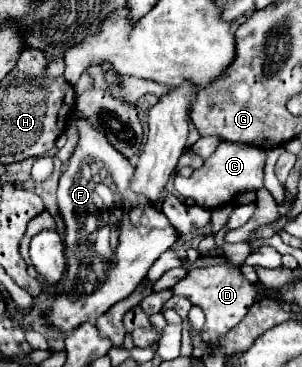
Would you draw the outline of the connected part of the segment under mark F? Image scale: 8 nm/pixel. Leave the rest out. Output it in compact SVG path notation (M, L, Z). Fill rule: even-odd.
M76 110L68 120L68 126L70 124L78 130L78 144L58 186L58 212L66 224L64 244L68 272L58 298L44 312L46 324L64 336L80 324L96 320L110 306L130 296L160 254L180 240L180 234L160 210L140 208L140 204L136 204L136 194L130 188L130 176L134 172L130 160L124 158L98 128L78 116ZM102 230L108 230L108 240L102 250L96 250L94 240Z

